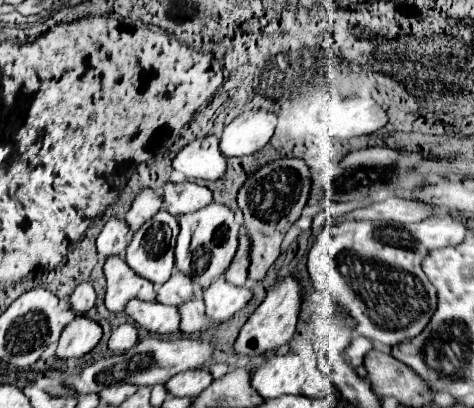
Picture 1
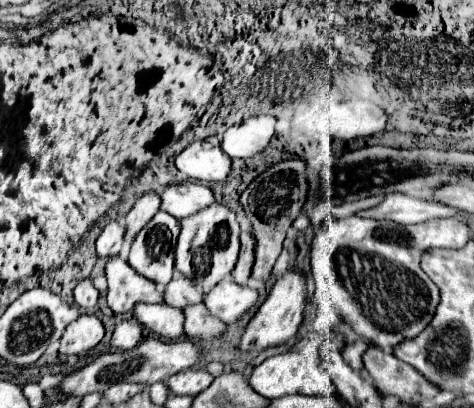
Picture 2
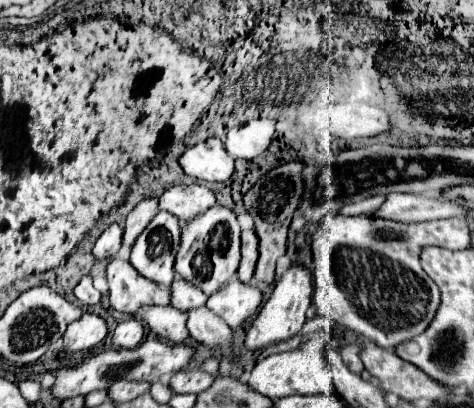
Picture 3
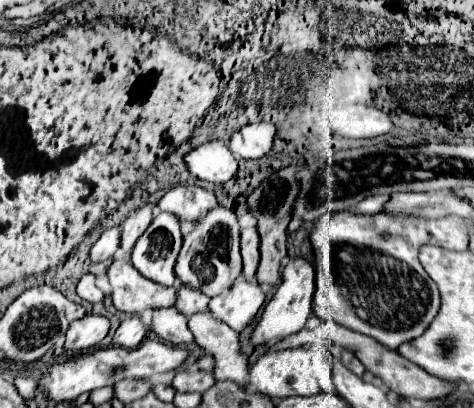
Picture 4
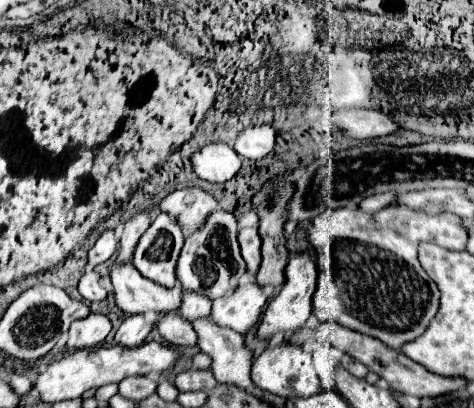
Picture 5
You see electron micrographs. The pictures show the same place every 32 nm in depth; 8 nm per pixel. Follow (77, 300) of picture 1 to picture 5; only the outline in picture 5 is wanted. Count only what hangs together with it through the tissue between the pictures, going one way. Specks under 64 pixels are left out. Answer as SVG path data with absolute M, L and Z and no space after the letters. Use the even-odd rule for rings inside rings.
M94 270L84 272L84 276L80 278L80 284L78 284L78 290L80 290L80 294L82 294L84 300L98 302L98 300L104 300L108 296L108 292L100 284L100 280L102 280L102 276L98 272L94 272Z

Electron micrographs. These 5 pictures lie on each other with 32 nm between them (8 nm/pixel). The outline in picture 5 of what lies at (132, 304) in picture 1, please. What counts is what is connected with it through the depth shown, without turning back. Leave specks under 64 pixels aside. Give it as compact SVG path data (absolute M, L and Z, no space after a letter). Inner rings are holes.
M168 312L168 314L160 316L160 320L156 322L156 330L170 344L176 344L176 346L196 346L198 344L192 324L186 322L176 312Z

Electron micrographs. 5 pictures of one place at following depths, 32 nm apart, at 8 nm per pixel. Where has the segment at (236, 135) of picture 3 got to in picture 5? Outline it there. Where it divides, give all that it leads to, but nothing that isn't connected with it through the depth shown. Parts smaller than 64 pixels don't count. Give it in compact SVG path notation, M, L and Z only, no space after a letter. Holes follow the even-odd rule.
M254 126L244 130L236 144L234 150L248 160L262 160L266 154L272 152L276 140L276 132L272 126Z

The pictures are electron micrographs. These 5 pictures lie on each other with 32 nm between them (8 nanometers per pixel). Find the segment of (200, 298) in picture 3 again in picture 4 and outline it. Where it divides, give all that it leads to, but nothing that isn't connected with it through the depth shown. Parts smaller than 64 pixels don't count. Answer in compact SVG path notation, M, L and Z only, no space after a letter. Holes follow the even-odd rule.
M188 286L178 288L178 302L176 310L184 316L194 316L196 312L206 312L208 310L208 296L204 296L200 290L192 290Z

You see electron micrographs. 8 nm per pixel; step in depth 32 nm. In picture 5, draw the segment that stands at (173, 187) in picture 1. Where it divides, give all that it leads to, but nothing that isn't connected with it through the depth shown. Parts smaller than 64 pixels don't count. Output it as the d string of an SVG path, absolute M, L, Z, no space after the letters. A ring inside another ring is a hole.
M200 188L176 190L168 194L160 204L160 208L180 224L184 234L196 232L196 228L200 228L200 224L208 220L216 206L218 206L216 198Z

